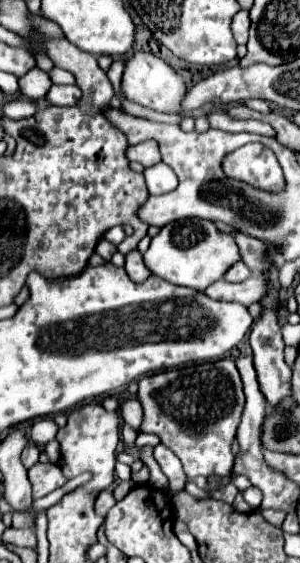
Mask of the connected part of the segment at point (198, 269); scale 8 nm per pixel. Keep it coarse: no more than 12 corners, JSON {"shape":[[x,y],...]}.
{"shape":[[212,221],[164,225],[144,261],[174,285],[204,291],[240,261]]}

